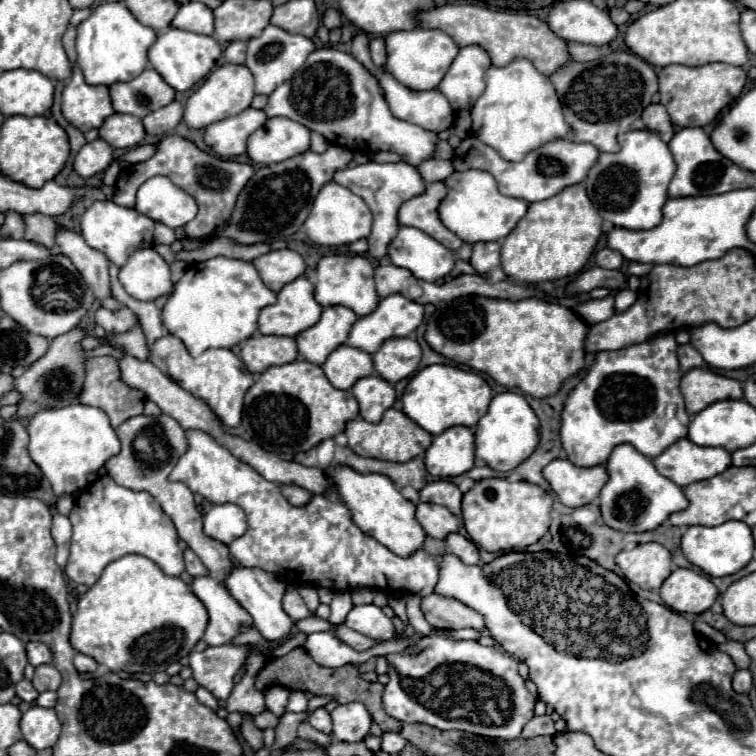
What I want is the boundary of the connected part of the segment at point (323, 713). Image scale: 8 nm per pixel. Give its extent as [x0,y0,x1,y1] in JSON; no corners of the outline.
[308,708,332,734]

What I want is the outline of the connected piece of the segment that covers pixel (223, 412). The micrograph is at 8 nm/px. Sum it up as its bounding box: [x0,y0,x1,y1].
[150,334,252,426]

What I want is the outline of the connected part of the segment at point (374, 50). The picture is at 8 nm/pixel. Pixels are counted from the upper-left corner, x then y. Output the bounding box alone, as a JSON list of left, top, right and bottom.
[370,38,386,68]

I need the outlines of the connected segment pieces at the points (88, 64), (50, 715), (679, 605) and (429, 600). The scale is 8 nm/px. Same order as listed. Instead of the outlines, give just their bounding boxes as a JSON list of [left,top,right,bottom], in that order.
[[76,2,156,86],[20,706,60,750],[660,568,718,614],[420,594,484,630]]

